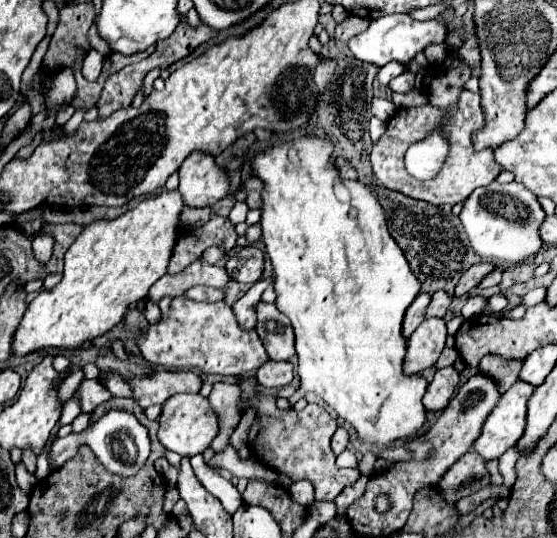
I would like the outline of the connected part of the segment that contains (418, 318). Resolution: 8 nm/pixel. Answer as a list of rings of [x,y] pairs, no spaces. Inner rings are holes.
[[[421,293],[415,303],[411,303],[411,307],[407,309],[407,315],[405,315],[405,321],[403,321],[403,331],[405,331],[405,337],[409,337],[417,325],[425,319],[425,309],[427,305],[431,303],[431,293]]]

